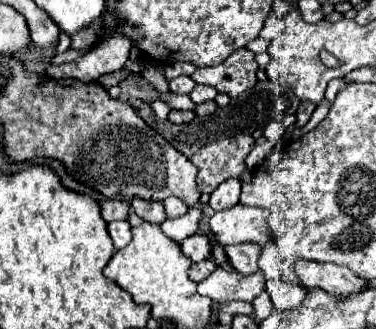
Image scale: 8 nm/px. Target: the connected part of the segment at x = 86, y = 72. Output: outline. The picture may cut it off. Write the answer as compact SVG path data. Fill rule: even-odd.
M116 34L104 44L100 42L98 46L94 46L76 62L68 62L60 66L48 64L46 74L50 78L76 78L84 82L96 82L102 74L120 70L130 56L130 48L132 48L132 42L122 34Z

